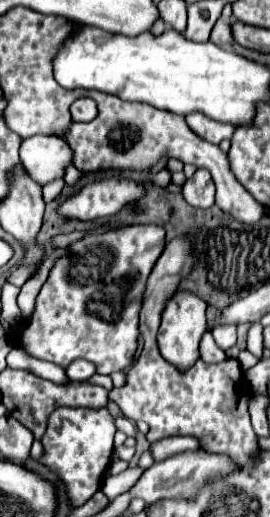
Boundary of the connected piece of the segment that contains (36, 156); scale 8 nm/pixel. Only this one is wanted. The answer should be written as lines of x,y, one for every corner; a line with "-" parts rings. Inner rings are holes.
34,135
22,141
20,159
32,179
46,185
56,177
64,177
64,167
72,163
72,151
56,137

